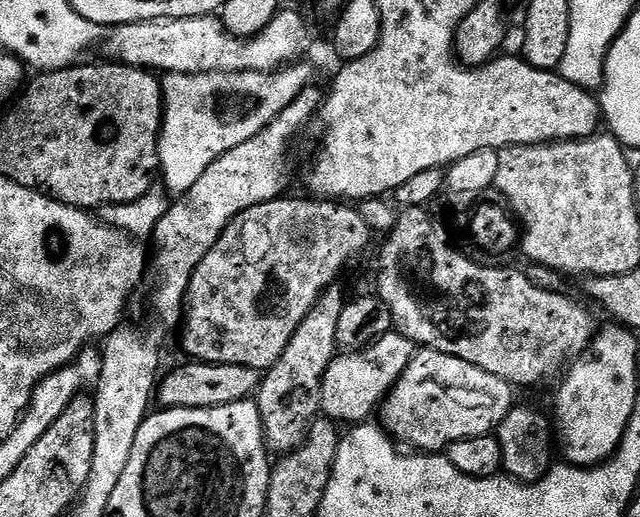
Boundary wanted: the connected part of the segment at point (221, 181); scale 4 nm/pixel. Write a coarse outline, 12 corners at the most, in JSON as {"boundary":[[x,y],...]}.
{"boundary":[[303,89],[168,204],[153,234],[155,313],[180,316],[197,263],[238,213],[284,196]]}

